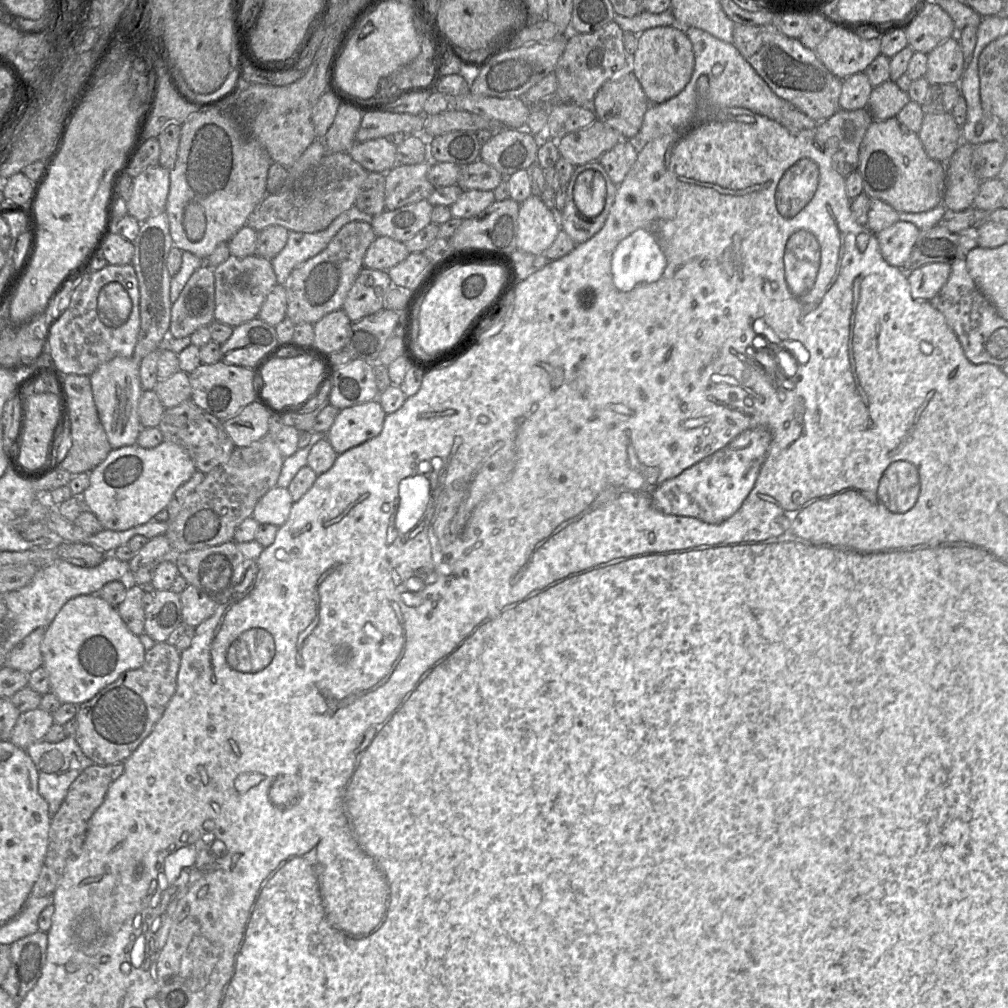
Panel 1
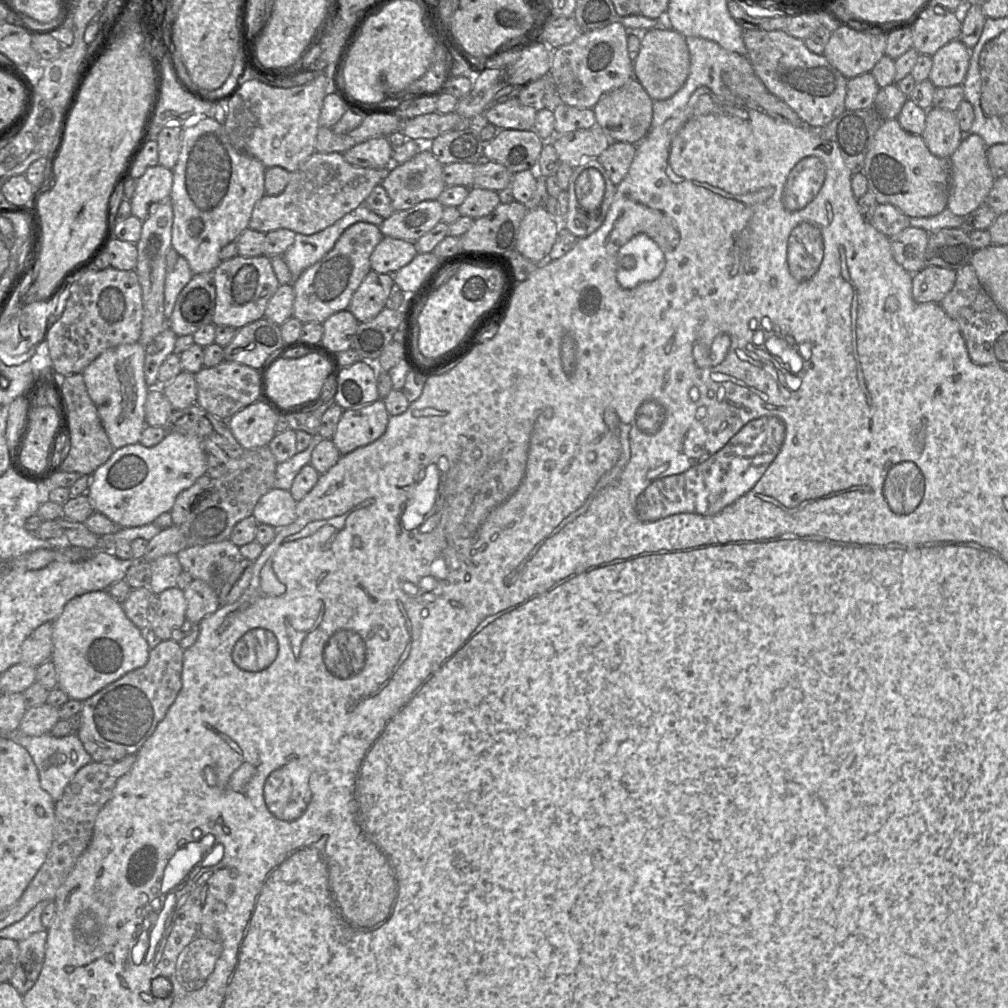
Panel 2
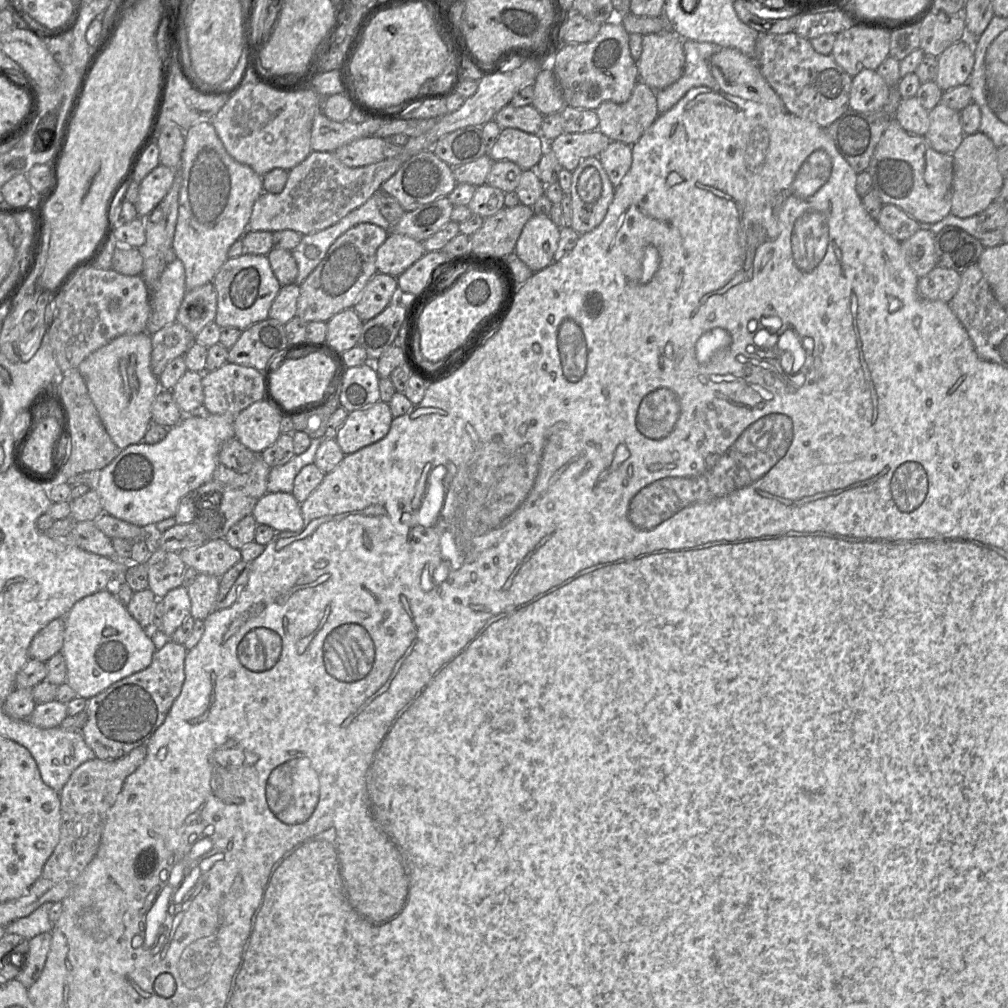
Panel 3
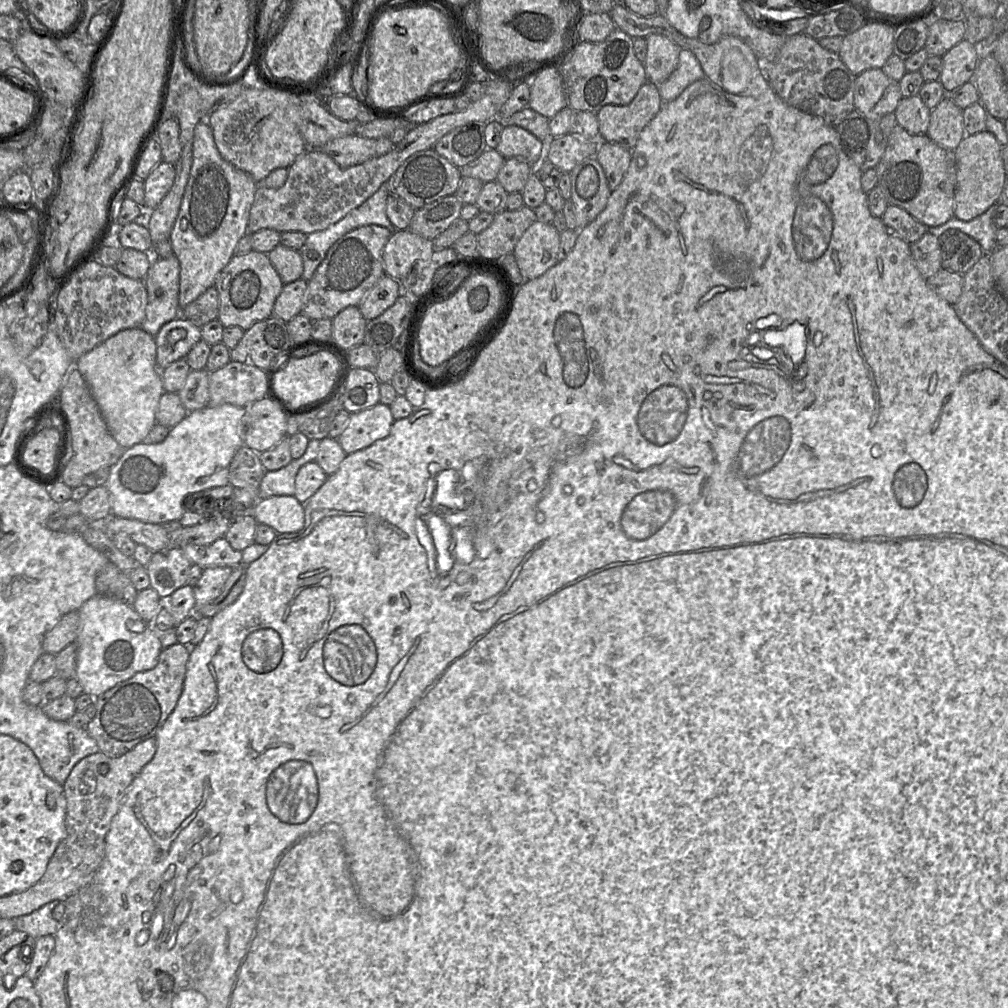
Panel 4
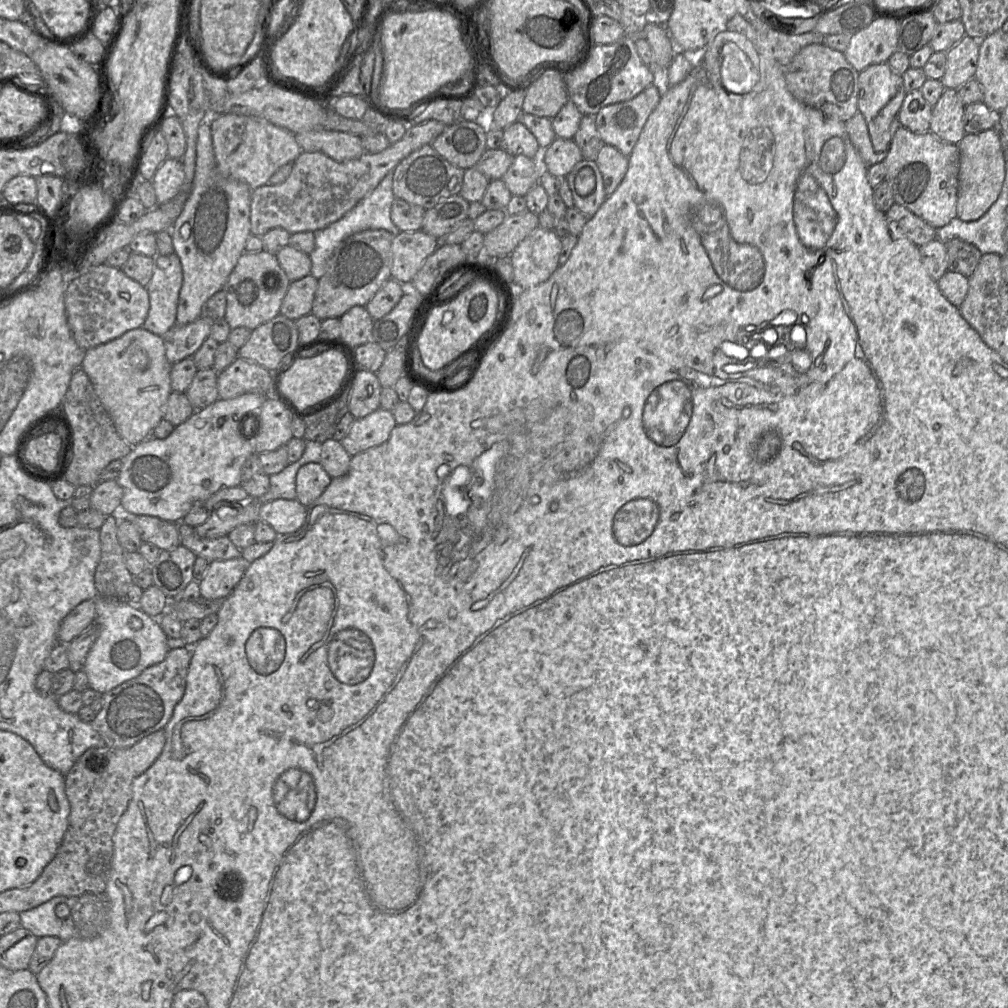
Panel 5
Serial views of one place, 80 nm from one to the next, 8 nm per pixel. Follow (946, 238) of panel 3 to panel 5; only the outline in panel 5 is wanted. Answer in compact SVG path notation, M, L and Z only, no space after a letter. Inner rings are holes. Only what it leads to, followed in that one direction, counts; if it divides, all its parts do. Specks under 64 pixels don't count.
M954 238L945 243L948 270L969 278L976 269L982 253L971 243Z

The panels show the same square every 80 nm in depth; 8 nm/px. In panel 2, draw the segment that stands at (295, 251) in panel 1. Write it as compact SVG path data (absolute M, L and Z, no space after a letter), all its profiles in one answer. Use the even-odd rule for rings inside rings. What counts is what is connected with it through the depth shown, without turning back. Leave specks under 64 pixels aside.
M362 203L322 231L312 235L297 233L294 243L282 255L292 274L292 283L307 268L321 260L348 227L357 222L371 223L379 227L383 221L383 218Z

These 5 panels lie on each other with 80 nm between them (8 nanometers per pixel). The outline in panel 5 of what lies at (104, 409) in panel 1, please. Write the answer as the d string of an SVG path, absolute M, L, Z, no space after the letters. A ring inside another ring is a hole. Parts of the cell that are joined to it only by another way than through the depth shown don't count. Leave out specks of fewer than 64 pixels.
M140 327L86 350L81 369L89 377L119 436L129 445L136 446L149 438L163 419L172 392L171 366L166 357L164 339Z

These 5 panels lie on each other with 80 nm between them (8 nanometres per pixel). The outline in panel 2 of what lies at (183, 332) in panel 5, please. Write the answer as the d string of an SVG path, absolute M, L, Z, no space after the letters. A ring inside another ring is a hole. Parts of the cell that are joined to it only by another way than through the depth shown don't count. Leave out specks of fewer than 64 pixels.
M167 326L145 348L144 378L149 388L158 384L158 371L164 360L174 352L177 335Z

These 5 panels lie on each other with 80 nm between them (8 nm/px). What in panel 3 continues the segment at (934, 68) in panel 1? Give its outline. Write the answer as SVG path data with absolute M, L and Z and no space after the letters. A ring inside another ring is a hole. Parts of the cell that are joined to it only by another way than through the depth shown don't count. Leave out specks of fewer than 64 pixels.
M967 38L950 45L937 62L935 82L943 92L967 83L975 62L973 41Z

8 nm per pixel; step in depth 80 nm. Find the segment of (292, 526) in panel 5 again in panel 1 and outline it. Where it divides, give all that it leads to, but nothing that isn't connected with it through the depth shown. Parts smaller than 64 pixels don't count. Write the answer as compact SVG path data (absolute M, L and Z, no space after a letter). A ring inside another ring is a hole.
M275 486L258 500L252 517L259 524L280 527L287 521L293 502L287 488Z

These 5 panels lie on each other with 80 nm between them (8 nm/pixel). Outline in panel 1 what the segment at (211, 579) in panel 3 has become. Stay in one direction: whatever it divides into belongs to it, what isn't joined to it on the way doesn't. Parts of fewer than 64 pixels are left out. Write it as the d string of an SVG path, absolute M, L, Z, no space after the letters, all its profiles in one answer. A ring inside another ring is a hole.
M189 584L180 593L180 600L182 621L190 627L197 627L212 616L218 605L205 592Z

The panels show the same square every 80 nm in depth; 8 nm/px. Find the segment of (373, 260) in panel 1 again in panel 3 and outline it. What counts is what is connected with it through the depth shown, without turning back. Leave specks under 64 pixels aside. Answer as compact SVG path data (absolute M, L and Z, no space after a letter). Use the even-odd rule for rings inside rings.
M389 233L376 251L377 271L398 277L425 253L422 242L409 236Z

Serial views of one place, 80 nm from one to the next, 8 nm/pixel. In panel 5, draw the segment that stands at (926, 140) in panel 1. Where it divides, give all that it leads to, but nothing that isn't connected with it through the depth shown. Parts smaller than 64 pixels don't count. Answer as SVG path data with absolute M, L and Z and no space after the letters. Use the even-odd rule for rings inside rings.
M945 89L932 107L930 131L946 142L959 144L966 134L965 107L957 95L957 89Z

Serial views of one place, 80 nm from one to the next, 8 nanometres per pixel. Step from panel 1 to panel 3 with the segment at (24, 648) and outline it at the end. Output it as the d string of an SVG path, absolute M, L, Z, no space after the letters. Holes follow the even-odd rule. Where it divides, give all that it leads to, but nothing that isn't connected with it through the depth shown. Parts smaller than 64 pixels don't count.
M65 617L51 621L32 639L28 649L30 659L46 663L55 654L60 653L64 642Z

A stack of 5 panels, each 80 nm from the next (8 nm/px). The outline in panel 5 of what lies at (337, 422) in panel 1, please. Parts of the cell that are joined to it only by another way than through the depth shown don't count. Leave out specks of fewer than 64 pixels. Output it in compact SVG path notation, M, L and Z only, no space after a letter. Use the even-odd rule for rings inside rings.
M379 407L365 417L357 418L340 441L350 456L384 443L397 425L392 411Z

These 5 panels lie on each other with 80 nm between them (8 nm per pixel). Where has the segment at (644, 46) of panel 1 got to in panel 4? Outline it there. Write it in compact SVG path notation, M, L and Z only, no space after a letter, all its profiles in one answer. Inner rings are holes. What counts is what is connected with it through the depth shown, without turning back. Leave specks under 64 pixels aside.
M650 34L645 40L647 56L644 68L647 81L659 85L676 69L681 48L659 34Z

